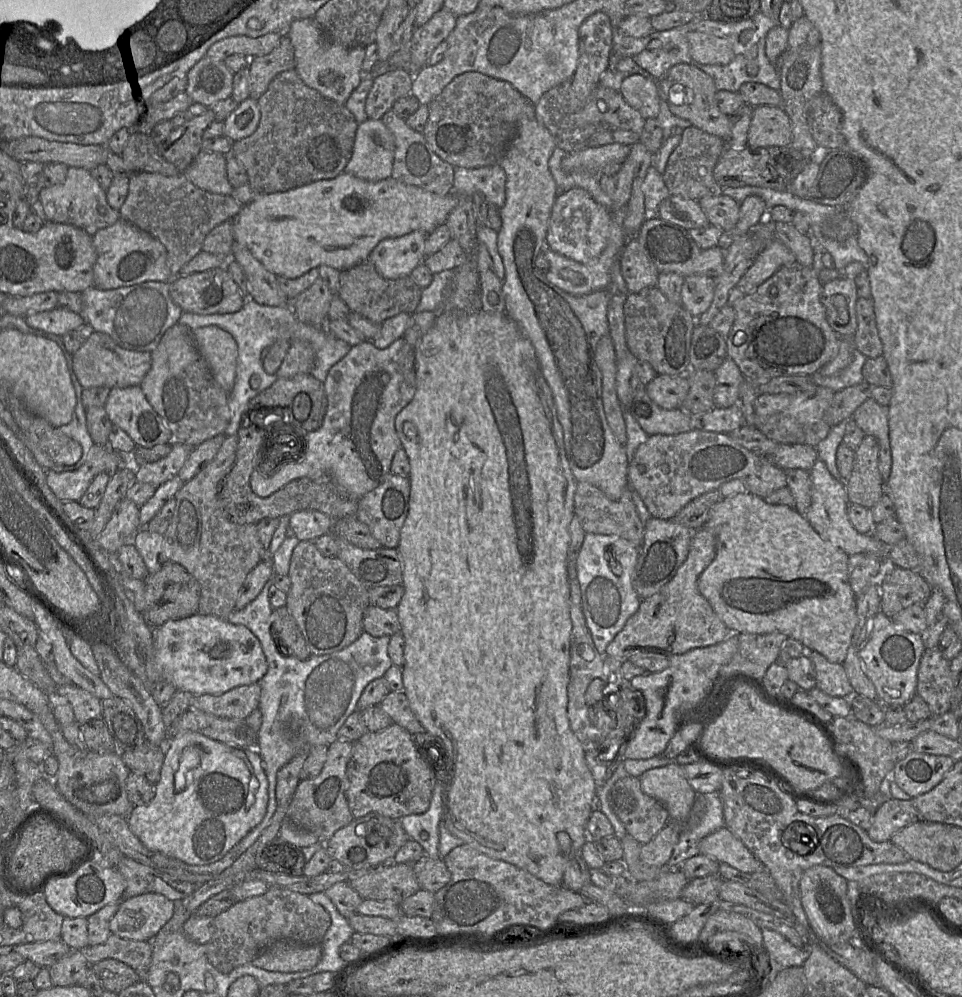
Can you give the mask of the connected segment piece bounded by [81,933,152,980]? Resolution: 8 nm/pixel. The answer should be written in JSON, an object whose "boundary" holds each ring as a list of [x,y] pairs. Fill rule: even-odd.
{"boundary":[[[112,933],[103,943],[87,946],[81,952],[90,966],[104,959],[116,959],[130,966],[144,980],[152,963],[150,941],[124,939]]]}

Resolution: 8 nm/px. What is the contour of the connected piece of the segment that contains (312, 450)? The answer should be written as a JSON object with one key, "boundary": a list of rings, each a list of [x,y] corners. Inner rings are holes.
{"boundary":[[[400,338],[400,339],[397,339],[395,340],[391,345],[389,345],[387,348],[385,349],[378,349],[376,348],[373,343],[371,341],[364,341],[356,346],[353,346],[351,347],[349,353],[343,358],[341,359],[339,362],[337,362],[328,372],[327,374],[327,377],[326,377],[326,380],[324,382],[324,389],[325,389],[325,393],[326,393],[326,398],[327,398],[327,410],[326,410],[326,414],[325,414],[325,417],[324,417],[324,420],[323,420],[323,424],[321,425],[321,427],[319,429],[317,429],[316,431],[314,432],[306,432],[306,431],[298,431],[296,430],[292,425],[289,425],[289,424],[283,424],[283,425],[278,425],[276,426],[276,423],[274,423],[270,428],[269,428],[269,436],[268,436],[268,447],[270,448],[270,454],[271,454],[271,450],[273,448],[273,444],[274,444],[274,447],[277,447],[277,444],[278,444],[278,452],[280,452],[280,456],[278,457],[278,462],[273,462],[271,464],[269,464],[268,462],[268,465],[267,467],[264,469],[263,468],[263,456],[260,456],[260,451],[259,451],[259,457],[258,457],[258,462],[257,462],[257,465],[255,466],[254,470],[252,471],[252,474],[250,476],[250,487],[252,489],[252,491],[258,495],[259,497],[268,497],[270,496],[271,494],[275,493],[276,491],[278,491],[279,489],[281,489],[283,486],[285,486],[287,483],[289,483],[290,481],[292,480],[296,480],[296,479],[299,479],[299,478],[304,478],[304,477],[307,477],[307,478],[310,478],[310,479],[317,479],[318,477],[322,476],[322,475],[328,475],[331,480],[335,483],[335,485],[337,486],[337,488],[345,495],[347,496],[348,498],[350,499],[353,499],[353,500],[356,500],[358,501],[359,498],[361,498],[363,495],[365,495],[366,493],[372,491],[373,489],[375,489],[377,486],[379,486],[386,478],[386,476],[388,474],[392,474],[390,472],[390,467],[391,467],[391,462],[392,462],[392,459],[393,459],[393,456],[394,454],[402,448],[402,445],[401,445],[401,441],[395,431],[395,417],[396,415],[405,407],[407,406],[411,400],[413,399],[414,397],[414,394],[416,392],[416,373],[415,373],[415,352],[414,352],[414,347],[409,345],[403,338]],[[297,443],[302,446],[302,449],[304,450],[304,455],[302,457],[298,456],[295,452],[295,448],[294,446],[297,446]]]}

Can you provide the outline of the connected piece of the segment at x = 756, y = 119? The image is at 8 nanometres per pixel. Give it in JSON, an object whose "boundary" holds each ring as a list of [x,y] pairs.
{"boundary":[[[782,106],[753,107],[747,145],[751,148],[788,146],[792,141],[792,126]]]}

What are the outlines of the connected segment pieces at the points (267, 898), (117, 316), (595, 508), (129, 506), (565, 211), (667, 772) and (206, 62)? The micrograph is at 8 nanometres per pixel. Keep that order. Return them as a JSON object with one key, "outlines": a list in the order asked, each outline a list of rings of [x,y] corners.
{"outlines":[[[[269,887],[260,896],[235,902],[230,908],[214,917],[215,931],[204,944],[209,963],[223,974],[250,964],[268,947],[278,941],[295,944],[321,944],[329,929],[329,913],[309,896],[280,887]]],[[[146,281],[115,289],[89,287],[82,291],[82,310],[79,315],[94,331],[109,335],[120,347],[140,352],[151,352],[164,333],[178,323],[182,310],[169,294],[170,283]]],[[[578,482],[574,496],[574,511],[585,533],[616,535],[638,546],[643,543],[645,524],[638,516],[629,486],[619,499],[611,499],[598,487],[587,482]]],[[[123,498],[115,507],[97,543],[107,553],[115,555],[124,544],[132,543],[133,536],[142,527],[145,526],[140,525],[139,507]]],[[[572,188],[556,197],[549,219],[546,243],[555,252],[587,263],[605,248],[610,234],[611,218],[611,211],[597,203],[586,190]]],[[[671,763],[649,769],[639,779],[644,793],[666,808],[671,821],[688,821],[697,793],[687,781],[679,764]]],[[[205,56],[187,74],[185,93],[193,101],[210,109],[220,100],[231,97],[234,74],[224,60]]]]}

